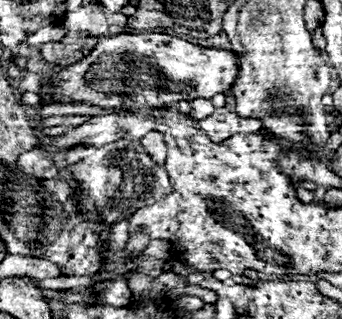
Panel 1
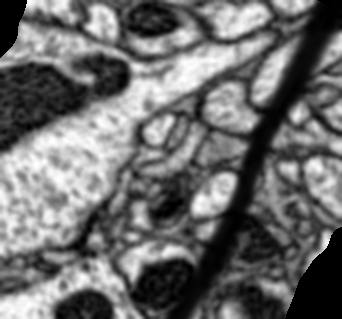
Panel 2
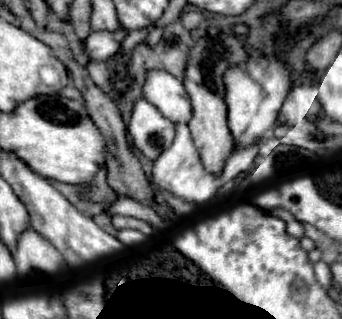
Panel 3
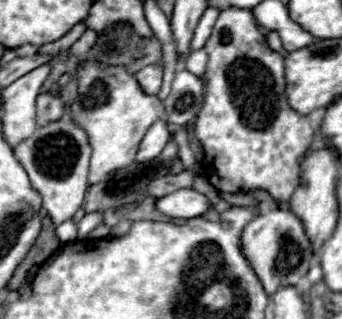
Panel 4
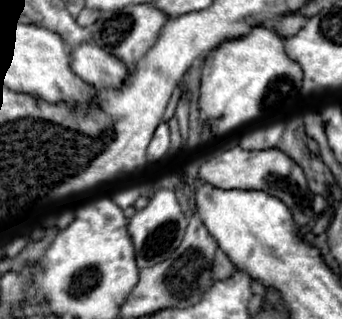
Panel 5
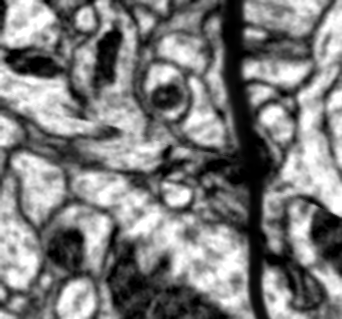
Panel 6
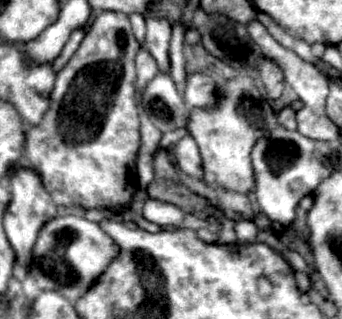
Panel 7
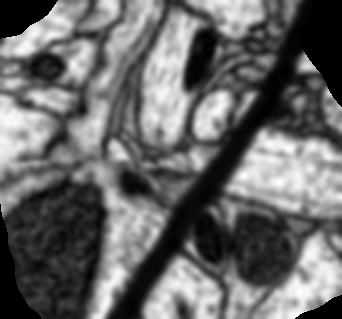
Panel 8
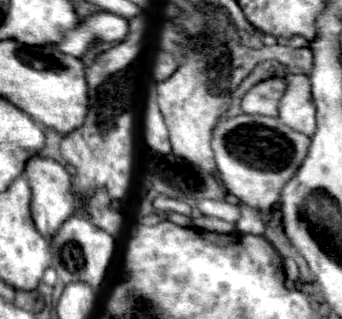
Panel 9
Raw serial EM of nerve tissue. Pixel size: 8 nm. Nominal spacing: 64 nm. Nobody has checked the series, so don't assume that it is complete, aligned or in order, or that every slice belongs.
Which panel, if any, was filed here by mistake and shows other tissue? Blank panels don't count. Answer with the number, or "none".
1

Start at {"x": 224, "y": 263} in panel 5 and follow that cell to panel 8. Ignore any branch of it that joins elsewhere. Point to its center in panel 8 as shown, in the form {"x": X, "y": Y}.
{"x": 299, "y": 226}

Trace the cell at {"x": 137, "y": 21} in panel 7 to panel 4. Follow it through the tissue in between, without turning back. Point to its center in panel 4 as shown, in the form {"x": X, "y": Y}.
{"x": 204, "y": 27}

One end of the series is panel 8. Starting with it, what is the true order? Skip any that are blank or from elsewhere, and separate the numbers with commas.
8, 5, 3, 2, 6, 9, 4, 7

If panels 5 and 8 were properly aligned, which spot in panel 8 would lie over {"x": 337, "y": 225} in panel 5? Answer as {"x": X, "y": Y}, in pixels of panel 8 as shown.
{"x": 327, "y": 110}

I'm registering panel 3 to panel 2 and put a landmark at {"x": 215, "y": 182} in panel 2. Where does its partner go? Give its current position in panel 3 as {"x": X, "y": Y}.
{"x": 171, "y": 185}

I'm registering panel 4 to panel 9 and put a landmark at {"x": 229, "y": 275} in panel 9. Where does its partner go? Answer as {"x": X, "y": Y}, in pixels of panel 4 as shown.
{"x": 90, "y": 281}

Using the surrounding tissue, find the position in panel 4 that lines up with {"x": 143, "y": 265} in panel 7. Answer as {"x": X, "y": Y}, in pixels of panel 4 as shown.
{"x": 204, "y": 264}

